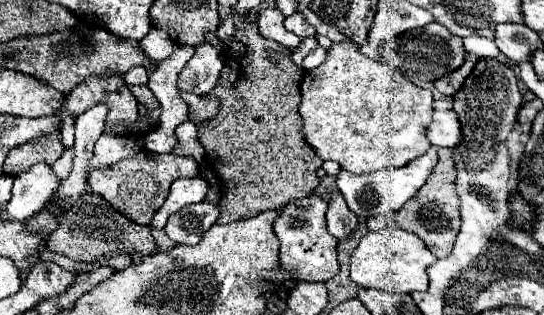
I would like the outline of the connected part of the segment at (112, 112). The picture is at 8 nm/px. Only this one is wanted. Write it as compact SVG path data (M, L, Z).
M120 75L110 77L90 77L86 83L78 85L66 95L66 109L72 117L78 117L88 107L106 103L108 119L106 125L116 123L136 123L138 121L138 101L128 91Z

